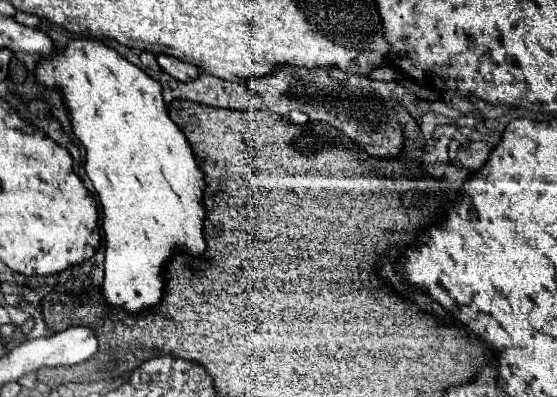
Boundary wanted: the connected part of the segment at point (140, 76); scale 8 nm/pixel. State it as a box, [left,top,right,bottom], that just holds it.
[35,40,205,314]

